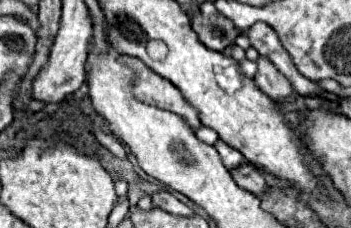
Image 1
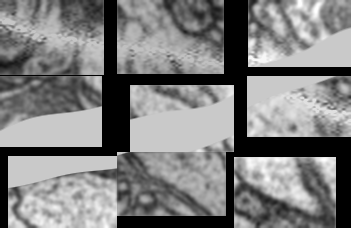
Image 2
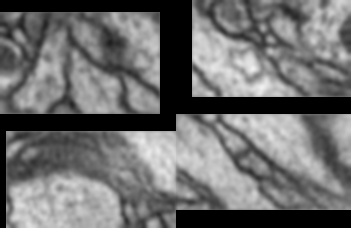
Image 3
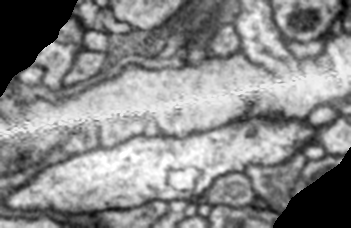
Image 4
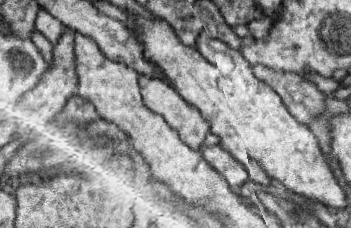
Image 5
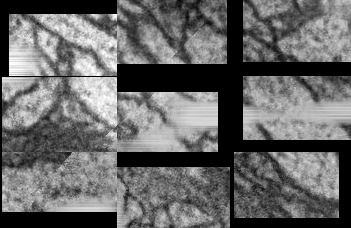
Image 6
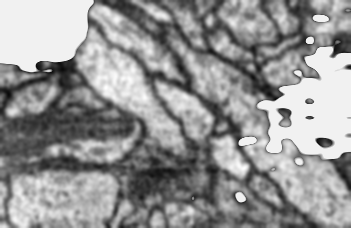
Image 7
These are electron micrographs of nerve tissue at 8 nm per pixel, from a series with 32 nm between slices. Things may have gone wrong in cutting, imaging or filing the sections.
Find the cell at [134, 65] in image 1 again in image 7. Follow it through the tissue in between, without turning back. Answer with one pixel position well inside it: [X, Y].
[198, 120]

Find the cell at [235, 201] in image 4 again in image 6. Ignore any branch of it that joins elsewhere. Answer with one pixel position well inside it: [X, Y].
[222, 15]

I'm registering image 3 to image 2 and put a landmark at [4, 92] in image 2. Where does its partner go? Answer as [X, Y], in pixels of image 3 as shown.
[24, 138]

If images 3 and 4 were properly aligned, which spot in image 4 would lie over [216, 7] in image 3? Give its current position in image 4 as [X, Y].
[248, 181]

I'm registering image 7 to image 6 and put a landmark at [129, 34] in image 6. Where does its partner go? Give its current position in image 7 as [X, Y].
[147, 34]

